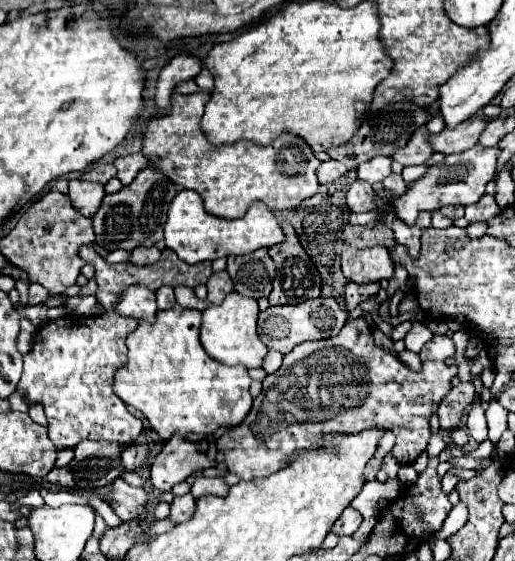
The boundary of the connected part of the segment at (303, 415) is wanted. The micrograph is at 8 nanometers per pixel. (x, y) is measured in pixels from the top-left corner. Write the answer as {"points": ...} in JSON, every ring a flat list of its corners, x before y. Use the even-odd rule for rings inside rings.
{"points":[[361,317,351,319,345,323,337,337,297,345,291,353,283,357,281,369,263,379,263,391,259,397,255,397,245,425,241,425,241,429,229,429,225,433,225,441,219,439,219,453,225,455,223,463,227,471,235,473,239,479,265,477,281,469,287,455,293,455,301,449,319,447,323,433,359,433,363,429,383,425,395,434,396,443,391,454,397,463,411,465,427,449,429,419,437,411,441,399,451,391,451,379,457,375,453,355,453,341,445,335,435,335,421,349,421,371,413,371,399,357,381,349,373,341,371,329]]}

